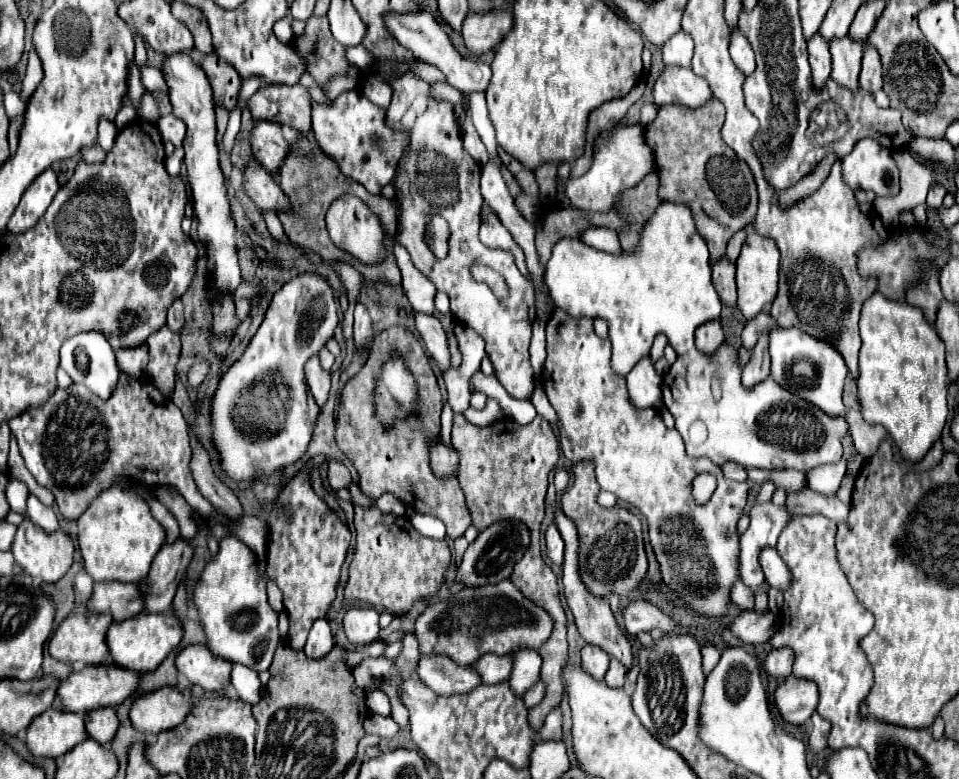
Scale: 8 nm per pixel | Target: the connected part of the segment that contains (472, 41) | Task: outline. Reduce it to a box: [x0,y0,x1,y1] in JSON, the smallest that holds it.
[462,10,514,56]

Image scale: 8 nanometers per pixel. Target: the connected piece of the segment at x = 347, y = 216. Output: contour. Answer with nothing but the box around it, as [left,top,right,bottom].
[326,194,384,264]

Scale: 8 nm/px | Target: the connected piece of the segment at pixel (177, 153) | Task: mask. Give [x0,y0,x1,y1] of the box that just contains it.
[166,148,184,178]

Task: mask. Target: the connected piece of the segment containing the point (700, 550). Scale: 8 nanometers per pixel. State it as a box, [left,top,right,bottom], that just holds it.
[542,310,748,616]

